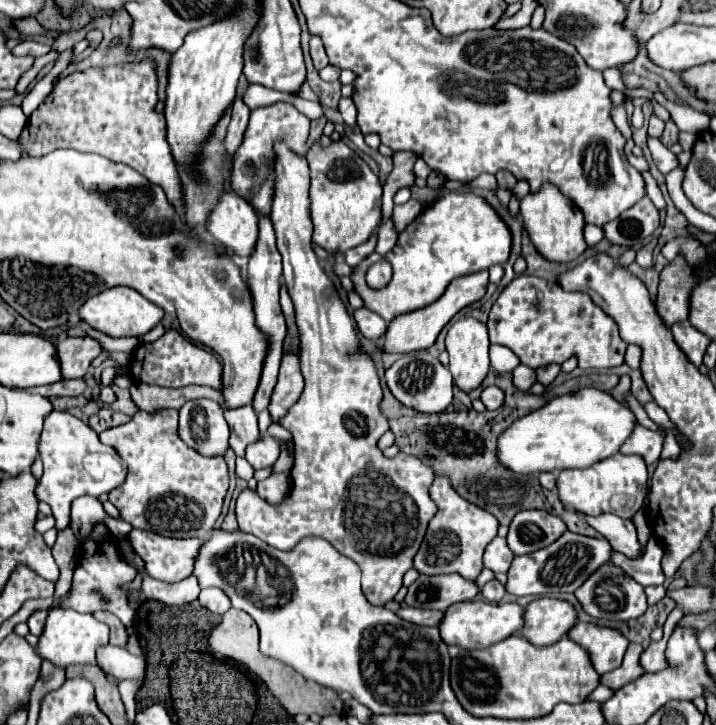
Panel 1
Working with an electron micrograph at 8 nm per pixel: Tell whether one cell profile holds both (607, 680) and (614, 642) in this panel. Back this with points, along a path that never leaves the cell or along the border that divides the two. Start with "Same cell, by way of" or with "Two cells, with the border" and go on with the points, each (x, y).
Two cells, with the border (601, 675), (611, 672), (612, 670), (615, 670), (616, 668), (619, 668), (622, 665), (626, 650), (628, 649), (628, 646), (632, 643), (632, 641)

